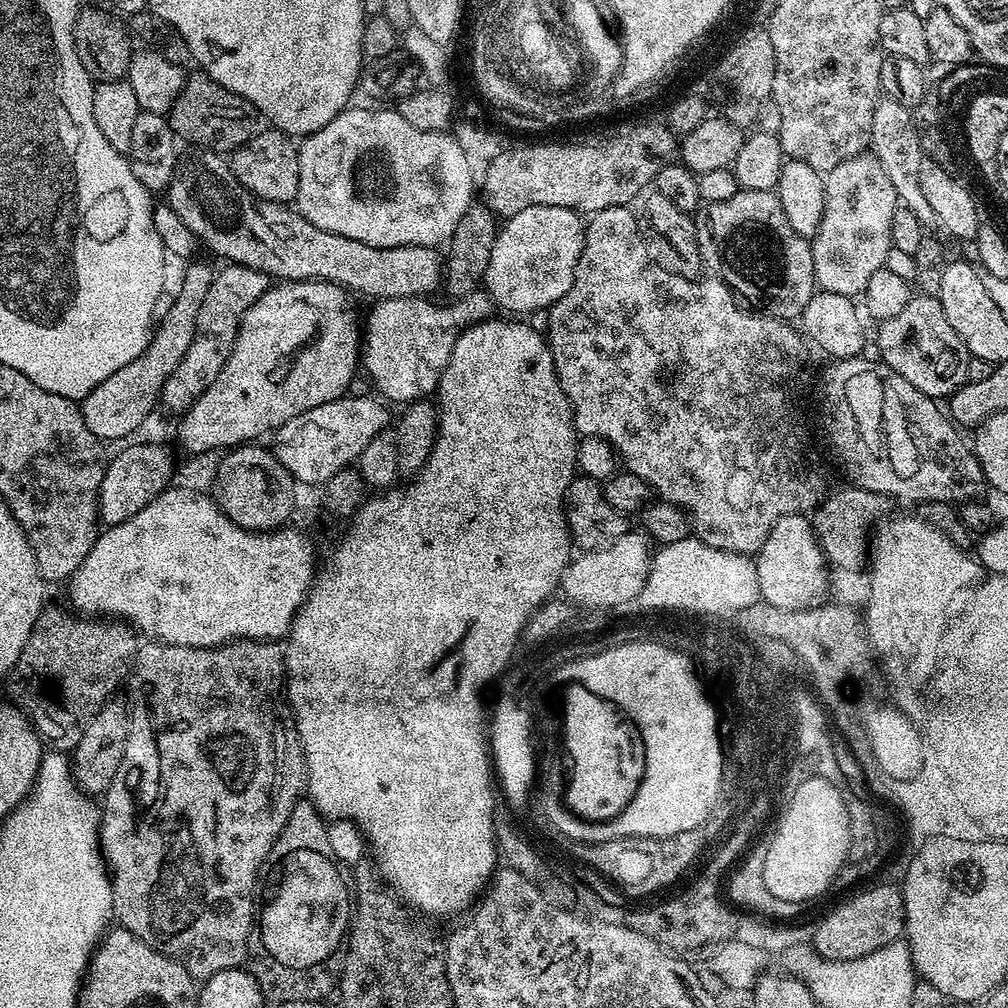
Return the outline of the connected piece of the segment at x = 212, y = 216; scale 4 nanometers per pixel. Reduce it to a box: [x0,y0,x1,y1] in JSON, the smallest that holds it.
[166,150,442,301]

